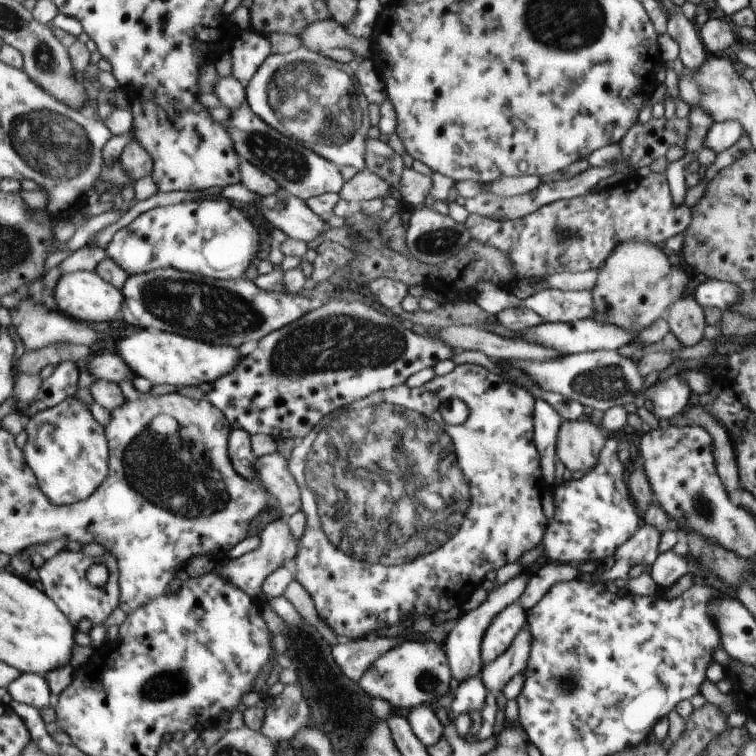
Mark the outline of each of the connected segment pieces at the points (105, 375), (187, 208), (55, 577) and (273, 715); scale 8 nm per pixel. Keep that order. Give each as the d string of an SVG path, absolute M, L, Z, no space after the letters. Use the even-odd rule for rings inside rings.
M103 352L95 355L89 362L87 369L95 379L107 380L107 382L123 382L133 380L137 376L133 368L127 366L127 362L117 352Z
M189 200L170 206L155 207L140 214L127 226L120 228L113 236L112 241L105 248L111 257L130 276L148 273L163 268L177 268L177 270L190 271L202 277L213 280L219 278L219 284L237 284L245 268L251 264L259 248L257 232L253 224L241 214L240 207L233 206L227 200Z
M66 549L64 551L61 550L52 558L45 560L37 571L44 591L53 598L53 602L56 602L57 606L68 615L75 626L78 626L79 622L83 619L89 620L93 627L103 624L113 614L113 610L120 606L120 565L117 558L111 552L105 551L100 556L91 557L83 554L81 551L70 552ZM94 564L105 564L107 570L111 573L108 590L95 588L87 580L87 572L89 572L89 568Z
M285 685L281 694L264 706L259 732L274 744L289 740L306 726L309 714L308 701L303 698L300 686Z

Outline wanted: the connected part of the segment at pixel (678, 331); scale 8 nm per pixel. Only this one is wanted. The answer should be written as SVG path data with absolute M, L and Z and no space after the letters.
M691 294L683 295L669 309L669 314L666 314L669 331L683 347L697 344L703 336L705 322L703 322L703 310L699 305Z

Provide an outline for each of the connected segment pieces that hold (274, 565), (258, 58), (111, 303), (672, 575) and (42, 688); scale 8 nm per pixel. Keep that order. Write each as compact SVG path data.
M275 518L271 522L267 522L259 532L259 544L255 550L247 552L240 557L231 559L218 559L216 567L213 569L217 574L221 574L223 578L227 578L229 582L233 582L235 586L241 587L241 590L249 596L249 598L258 598L261 592L261 583L273 570L281 568L285 562L293 560L295 552L297 552L298 540L291 538L291 532L287 528L287 523L282 518Z
M239 30L233 46L231 50L232 74L244 87L259 68L259 64L271 54L271 46L269 46L266 35L253 30Z
M97 271L62 275L54 288L54 299L58 310L81 322L113 322L120 318L125 303L124 291L113 286L113 283L105 282Z
M667 550L655 557L649 576L653 582L662 588L671 587L680 576L687 573L687 560L684 556L677 556L675 552Z
M23 673L13 684L9 684L9 694L20 703L30 704L39 710L53 706L53 692L48 680L37 673Z

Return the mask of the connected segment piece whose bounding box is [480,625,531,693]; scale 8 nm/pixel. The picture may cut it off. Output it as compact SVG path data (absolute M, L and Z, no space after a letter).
M525 625L515 635L509 648L501 653L493 662L485 664L480 670L480 678L487 691L497 692L511 680L511 676L519 674L525 668L528 657L528 645L531 634Z

